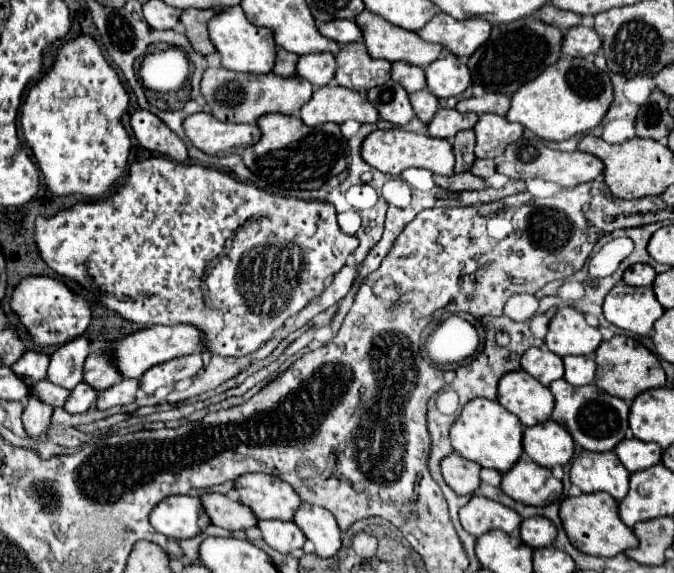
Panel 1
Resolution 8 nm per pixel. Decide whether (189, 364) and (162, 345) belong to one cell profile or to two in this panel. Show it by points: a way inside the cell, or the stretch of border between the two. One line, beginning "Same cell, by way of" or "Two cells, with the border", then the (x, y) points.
Two cells, with the border (140, 379), (154, 365), (159, 365), (164, 361), (171, 361), (172, 359), (192, 353), (200, 354)

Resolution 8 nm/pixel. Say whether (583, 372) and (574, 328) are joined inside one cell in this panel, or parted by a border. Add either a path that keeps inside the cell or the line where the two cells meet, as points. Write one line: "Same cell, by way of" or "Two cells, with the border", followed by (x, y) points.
Two cells, with the border (563, 358), (569, 355), (594, 355)

